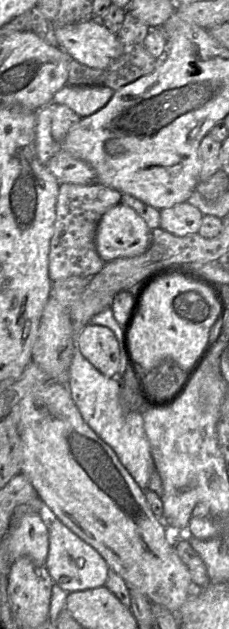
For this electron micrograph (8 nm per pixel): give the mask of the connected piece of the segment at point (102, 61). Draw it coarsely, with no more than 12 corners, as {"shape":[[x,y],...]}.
{"shape":[[97,20],[55,25],[72,59],[106,68],[123,53]]}

